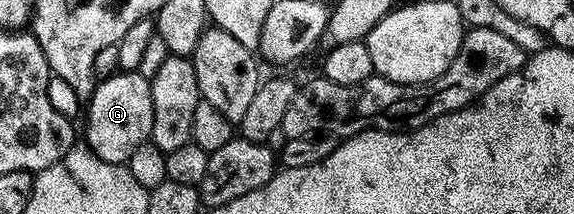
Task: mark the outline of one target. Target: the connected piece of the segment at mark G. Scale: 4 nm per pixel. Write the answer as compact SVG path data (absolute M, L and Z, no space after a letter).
M125 71L122 73L116 73L108 75L102 81L96 82L95 92L91 94L89 102L85 107L85 119L87 115L87 140L85 140L86 146L91 152L95 154L101 161L109 161L110 163L126 164L127 159L133 153L133 149L137 149L137 145L148 142L151 137L151 130L153 129L153 97L151 96L151 80L139 74L136 71Z

